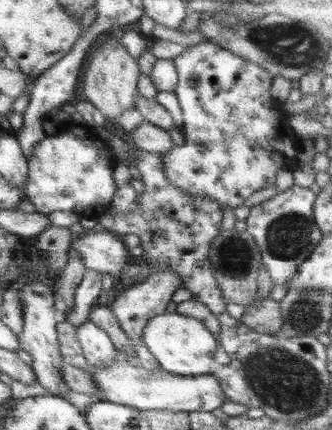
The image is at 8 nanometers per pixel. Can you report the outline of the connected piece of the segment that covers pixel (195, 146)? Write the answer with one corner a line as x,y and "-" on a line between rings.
202,42
196,45
189,45
185,48
183,54
179,54
178,57
171,59
176,65
178,73
178,82
175,86
174,92
180,103
183,114
182,131
184,133
185,142
179,147
173,147
166,154
163,154
163,172
165,172
165,178
171,181
171,184
183,188
187,194
205,194
207,198
211,198
212,201
217,201
220,206
229,206
231,209
243,206
242,204
256,191
265,189
275,184
277,179
277,173
281,169
296,168
297,154
301,151
302,139
287,121
289,114
282,106
282,102
273,98
271,95
271,85
273,83
273,75
269,73
263,66
255,62
251,62
239,54
231,52
214,42

